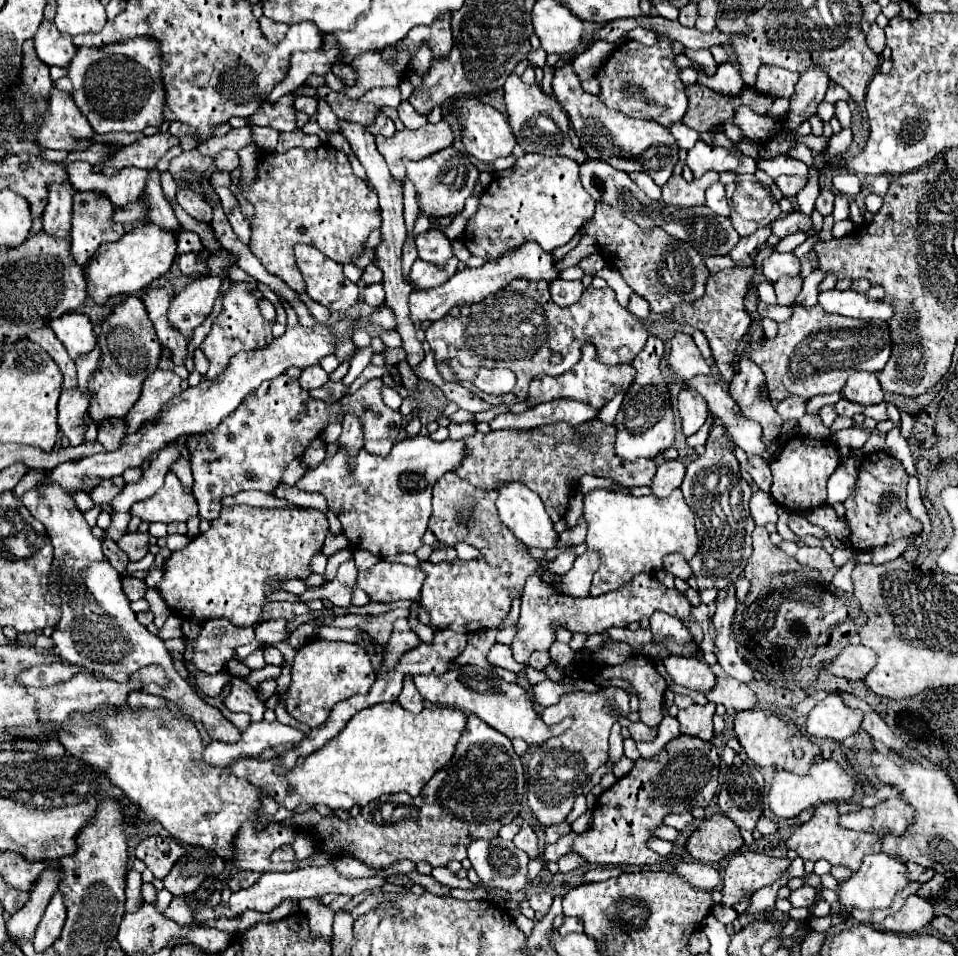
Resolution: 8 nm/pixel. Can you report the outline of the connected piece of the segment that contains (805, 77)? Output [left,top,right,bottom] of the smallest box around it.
[786,63,830,129]

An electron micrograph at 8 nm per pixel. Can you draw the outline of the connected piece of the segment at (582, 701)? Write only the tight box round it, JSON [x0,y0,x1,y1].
[528,687,628,825]

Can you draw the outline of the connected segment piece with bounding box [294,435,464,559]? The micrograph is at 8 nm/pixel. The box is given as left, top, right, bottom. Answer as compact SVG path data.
M416 435L398 441L386 457L372 455L362 447L352 467L346 447L340 447L332 459L308 467L294 487L326 497L352 549L364 549L380 559L416 553L422 547L422 535L428 529L432 513L432 485L440 475L452 471L456 463L460 463L462 451L462 441L446 439L438 443L426 435Z

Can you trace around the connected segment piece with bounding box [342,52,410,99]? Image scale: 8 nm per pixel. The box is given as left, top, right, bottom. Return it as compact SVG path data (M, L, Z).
M366 52L356 57L352 65L358 71L356 85L343 89L343 93L350 95L352 99L360 99L366 91L380 87L380 85L392 85L396 87L402 81L402 71L406 69L410 60L408 52L400 52L393 63L386 61L379 52Z

